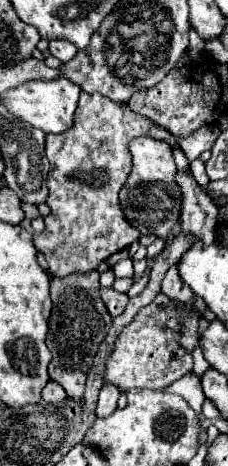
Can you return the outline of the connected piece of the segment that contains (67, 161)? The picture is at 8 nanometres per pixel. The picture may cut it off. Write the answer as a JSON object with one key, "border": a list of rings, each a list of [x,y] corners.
{"border":[[[88,92],[80,94],[74,126],[62,134],[46,134],[46,158],[50,160],[46,204],[50,206],[50,214],[46,216],[44,232],[34,234],[34,246],[36,250],[44,252],[52,276],[64,278],[74,272],[96,270],[100,262],[128,248],[132,242],[140,240],[138,230],[134,230],[134,226],[130,226],[130,222],[122,218],[122,208],[118,200],[118,194],[126,184],[132,166],[128,142],[132,142],[138,136],[154,136],[158,140],[170,140],[174,146],[178,146],[176,138],[166,128],[154,124],[150,118],[142,114],[134,114],[128,102],[114,102],[102,94]]]}

